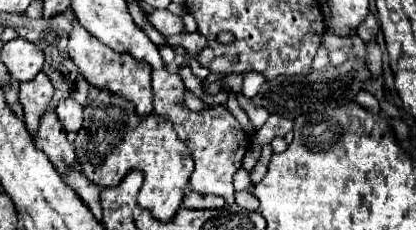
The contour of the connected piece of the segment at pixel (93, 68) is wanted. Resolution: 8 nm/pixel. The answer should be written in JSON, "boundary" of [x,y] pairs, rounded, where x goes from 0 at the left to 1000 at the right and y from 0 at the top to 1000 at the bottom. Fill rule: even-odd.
{"boundary":[[[188,91],[178,100],[178,126],[163,170],[163,230],[178,283],[192,300],[197,335],[236,387],[255,387],[284,422],[303,422],[332,491],[332,509],[356,509],[365,491],[365,378],[361,378],[361,283],[327,265],[308,230],[279,230],[245,196],[231,161],[221,161]]]}

